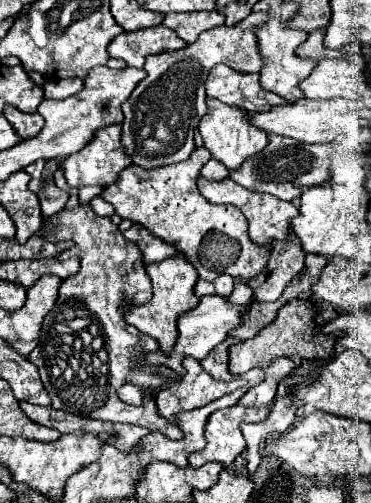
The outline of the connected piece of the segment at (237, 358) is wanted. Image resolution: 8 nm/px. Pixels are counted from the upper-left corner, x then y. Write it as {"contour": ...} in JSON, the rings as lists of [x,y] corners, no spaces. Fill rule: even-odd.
{"contour":[[[290,301],[286,307],[278,311],[278,317],[266,325],[260,335],[256,335],[250,341],[240,341],[230,347],[230,363],[228,371],[232,375],[242,375],[254,367],[266,369],[274,359],[278,357],[288,357],[296,363],[300,361],[326,361],[334,357],[334,343],[336,339],[332,335],[322,335],[314,327],[314,307],[312,301]]]}

